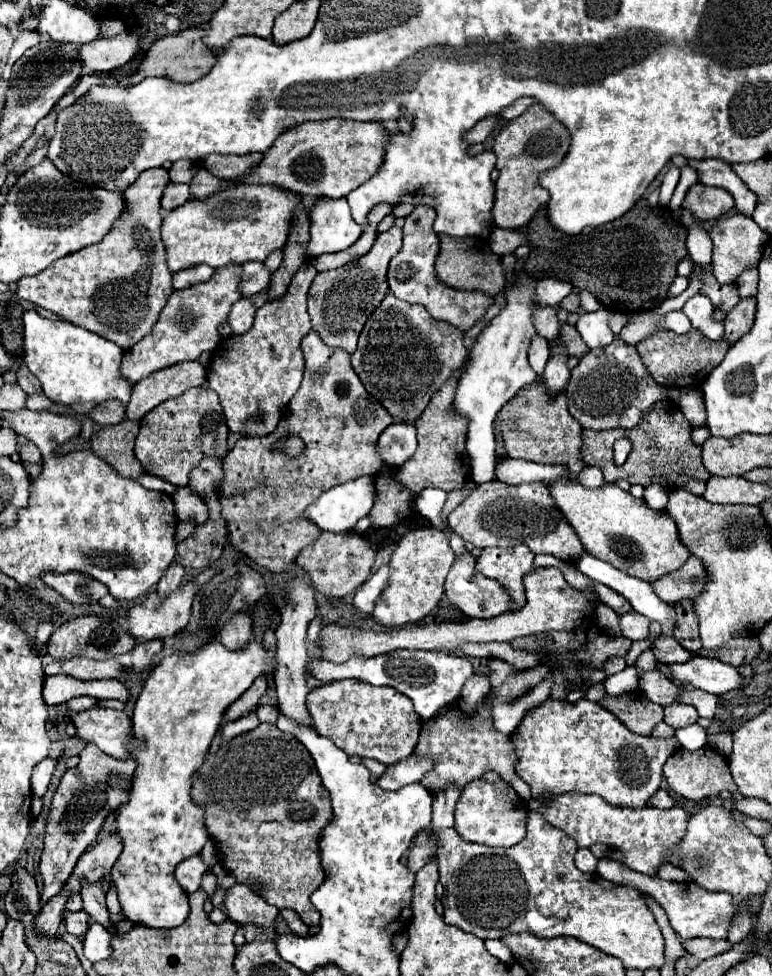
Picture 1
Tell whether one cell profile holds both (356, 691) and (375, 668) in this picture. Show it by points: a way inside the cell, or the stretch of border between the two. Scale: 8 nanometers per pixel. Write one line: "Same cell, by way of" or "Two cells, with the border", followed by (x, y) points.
Two cells, with the border (329, 683), (334, 682), (336, 679), (357, 679), (378, 687), (388, 686), (410, 698), (413, 701), (414, 708)

